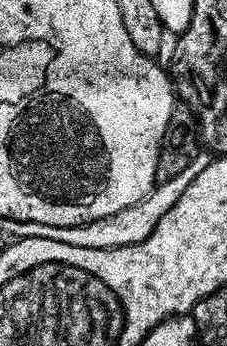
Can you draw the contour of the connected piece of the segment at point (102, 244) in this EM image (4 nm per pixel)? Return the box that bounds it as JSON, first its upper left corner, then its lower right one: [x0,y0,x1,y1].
[16,151,211,249]

